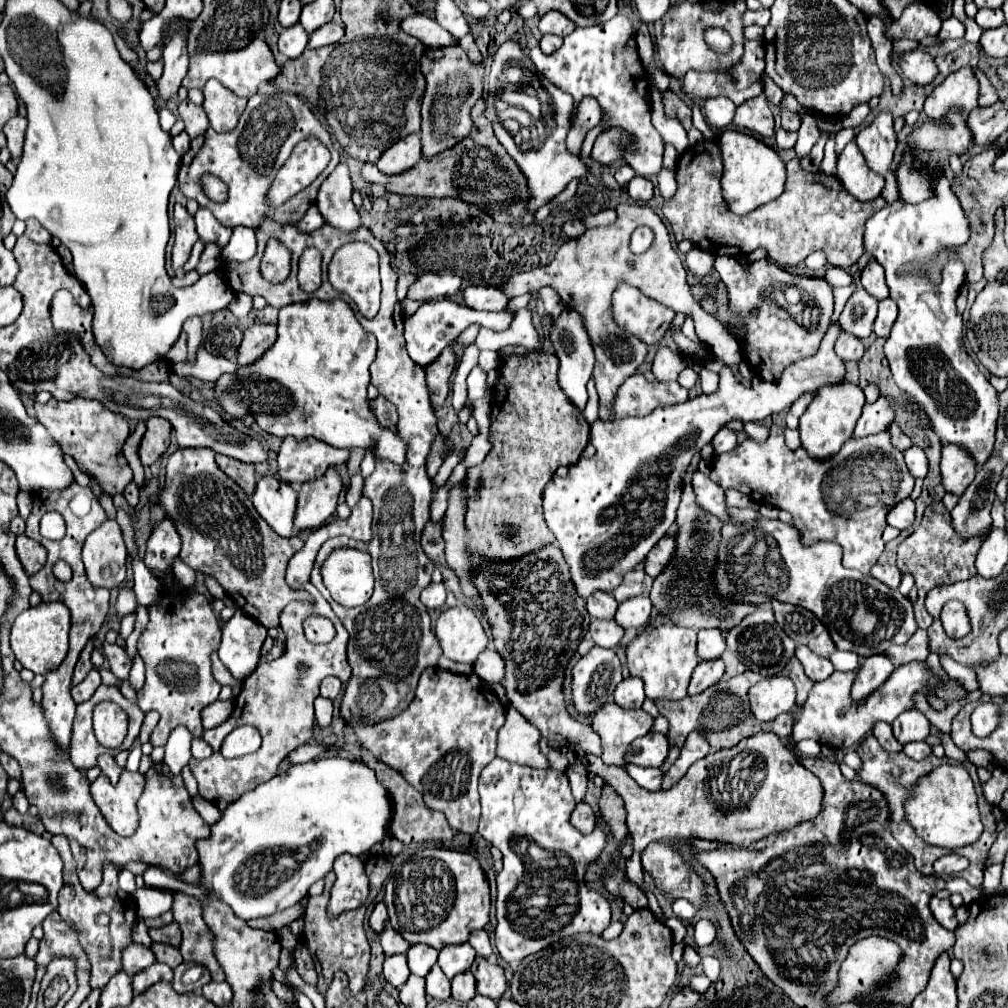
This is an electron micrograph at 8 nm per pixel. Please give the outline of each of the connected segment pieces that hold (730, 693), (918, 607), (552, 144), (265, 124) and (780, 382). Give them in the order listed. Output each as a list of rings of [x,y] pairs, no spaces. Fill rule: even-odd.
[[[751,671],[737,675],[733,679],[727,681],[719,681],[717,685],[713,685],[711,689],[705,689],[701,695],[697,697],[685,697],[681,701],[667,701],[667,699],[657,699],[655,705],[659,707],[659,713],[663,717],[669,719],[671,727],[669,727],[669,743],[671,745],[683,745],[685,737],[691,731],[699,731],[703,733],[703,737],[713,745],[713,751],[719,749],[731,749],[733,745],[737,745],[741,739],[751,737],[759,731],[771,731],[775,735],[779,735],[781,739],[787,739],[791,735],[793,729],[793,717],[789,713],[781,714],[777,719],[769,721],[769,723],[759,723],[753,721],[753,715],[745,717],[743,713],[743,699],[747,697],[747,691],[751,687]]]
[[[937,501],[933,505],[929,505],[923,513],[923,521],[921,525],[913,531],[913,535],[909,535],[897,551],[897,567],[905,573],[913,573],[915,577],[915,585],[919,589],[919,599],[915,601],[915,617],[919,623],[919,629],[927,629],[933,621],[931,615],[925,613],[925,595],[937,587],[937,585],[951,585],[957,581],[965,581],[971,579],[973,575],[977,575],[975,569],[975,555],[981,547],[981,543],[985,541],[985,537],[989,535],[991,527],[981,533],[981,537],[969,537],[963,539],[955,529],[953,529],[953,521],[951,521],[951,513],[945,509],[943,501]]]
[[[543,85],[543,87],[549,91],[549,95],[553,99],[553,113],[555,113],[553,119],[557,119],[557,127],[553,127],[553,135],[547,135],[547,139],[543,139],[543,147],[523,151],[523,149],[519,149],[519,145],[515,143],[512,135],[503,128],[501,123],[497,123],[497,127],[495,127],[498,141],[507,149],[507,153],[517,161],[517,165],[521,165],[521,171],[525,173],[525,177],[529,181],[529,189],[533,193],[533,199],[529,201],[529,211],[535,211],[541,205],[545,205],[547,201],[551,201],[553,197],[557,197],[569,185],[571,179],[583,177],[589,173],[589,167],[579,157],[571,155],[565,149],[565,137],[567,137],[567,129],[569,129],[569,113],[573,107],[573,97],[555,85]]]
[[[291,93],[253,95],[247,103],[245,113],[239,119],[239,125],[233,131],[217,133],[215,129],[209,129],[203,137],[199,137],[199,141],[193,139],[191,149],[183,155],[181,169],[179,169],[181,193],[189,199],[195,199],[199,207],[211,209],[225,227],[245,225],[245,227],[255,229],[257,221],[261,221],[261,217],[265,215],[265,205],[267,205],[265,189],[269,189],[269,181],[273,181],[273,173],[277,173],[277,169],[285,163],[285,159],[289,157],[297,141],[305,139],[305,135],[309,133],[317,133],[317,137],[325,141],[333,159],[329,167],[317,177],[317,181],[313,181],[313,185],[297,193],[297,197],[291,197],[281,209],[277,209],[277,213],[273,213],[277,221],[297,223],[307,213],[307,209],[315,203],[321,183],[329,177],[329,173],[339,163],[339,145],[333,141],[329,129],[321,123],[321,119],[313,113],[313,107],[299,95],[291,95]],[[265,141],[273,141],[273,143],[265,143]],[[203,175],[215,175],[227,183],[229,187],[227,201],[209,203],[201,185]]]
[[[831,323],[829,333],[821,341],[819,351],[813,357],[799,359],[791,363],[775,383],[769,383],[761,377],[753,377],[749,387],[743,387],[733,377],[731,369],[725,365],[721,369],[719,389],[711,395],[699,395],[679,405],[665,405],[655,409],[645,417],[625,417],[625,421],[601,421],[597,419],[591,425],[591,445],[597,449],[593,457],[579,459],[577,465],[569,467],[567,477],[553,477],[549,485],[543,489],[543,511],[545,523],[555,535],[563,557],[569,565],[571,581],[579,597],[587,599],[589,595],[603,591],[611,593],[615,587],[621,585],[623,575],[635,569],[651,547],[669,533],[675,523],[677,507],[681,501],[683,491],[683,475],[687,473],[691,459],[703,449],[703,445],[711,443],[715,433],[721,425],[729,423],[731,419],[737,421],[763,421],[765,417],[785,411],[791,407],[801,395],[811,393],[815,395],[823,385],[839,385],[845,381],[845,361],[837,357],[834,344],[839,336],[840,328]]]

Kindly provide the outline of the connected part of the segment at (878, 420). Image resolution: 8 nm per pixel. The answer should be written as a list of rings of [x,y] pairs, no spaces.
[[[879,397],[875,403],[867,403],[863,407],[863,415],[857,421],[853,437],[865,437],[871,433],[885,431],[895,419],[895,411],[891,409],[887,397]]]

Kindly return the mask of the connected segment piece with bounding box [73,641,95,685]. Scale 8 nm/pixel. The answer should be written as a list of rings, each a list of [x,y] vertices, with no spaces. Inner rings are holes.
[[[89,641],[87,645],[85,645],[85,649],[81,651],[81,657],[79,657],[79,661],[77,661],[77,667],[75,667],[75,675],[73,675],[73,685],[77,685],[77,683],[81,683],[83,679],[85,679],[85,675],[91,671],[91,651],[95,649],[95,645],[93,645],[93,641]]]

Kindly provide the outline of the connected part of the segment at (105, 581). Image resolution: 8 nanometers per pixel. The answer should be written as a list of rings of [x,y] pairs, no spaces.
[[[107,519],[87,537],[83,547],[83,563],[93,585],[107,589],[119,587],[125,579],[125,559],[127,549],[117,521]]]

